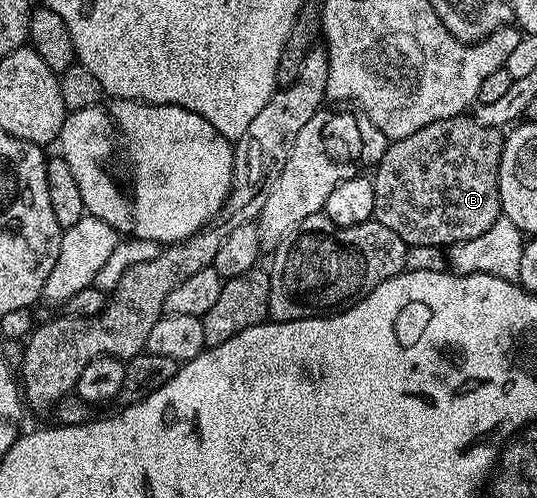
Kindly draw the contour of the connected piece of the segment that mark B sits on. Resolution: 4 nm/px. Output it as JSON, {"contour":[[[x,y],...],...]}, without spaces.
{"contour":[[[463,114],[441,119],[402,140],[391,142],[372,172],[376,194],[373,219],[388,226],[407,246],[442,248],[484,234],[502,215],[498,171],[503,139],[499,129],[486,127],[475,117]]]}

